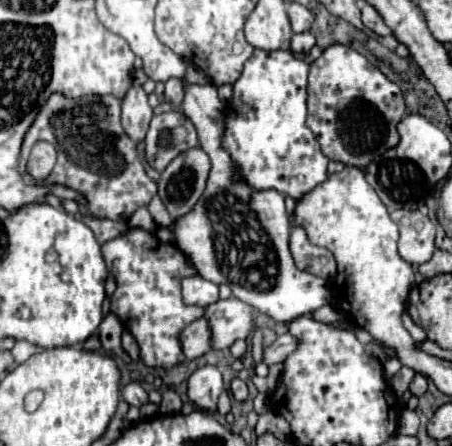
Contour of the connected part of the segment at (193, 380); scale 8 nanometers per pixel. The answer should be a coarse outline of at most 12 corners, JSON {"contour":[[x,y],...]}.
{"contour":[[215,366],[197,368],[187,382],[189,400],[215,412],[213,392],[223,392]]}

